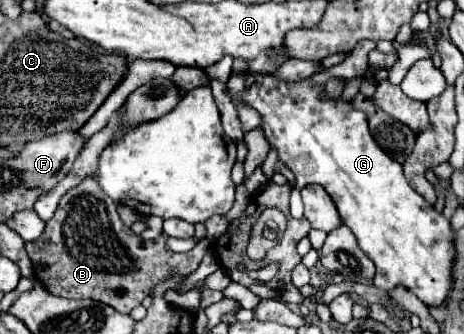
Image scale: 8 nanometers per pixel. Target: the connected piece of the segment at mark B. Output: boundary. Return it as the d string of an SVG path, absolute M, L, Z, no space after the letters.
M87 179L63 195L43 235L27 243L25 249L35 265L35 277L51 293L71 299L95 299L121 313L131 313L133 307L151 295L151 289L159 281L193 273L209 251L207 239L197 243L189 253L173 253L165 247L165 241L167 235L163 233L145 245L139 235L123 225L115 201L93 179Z

